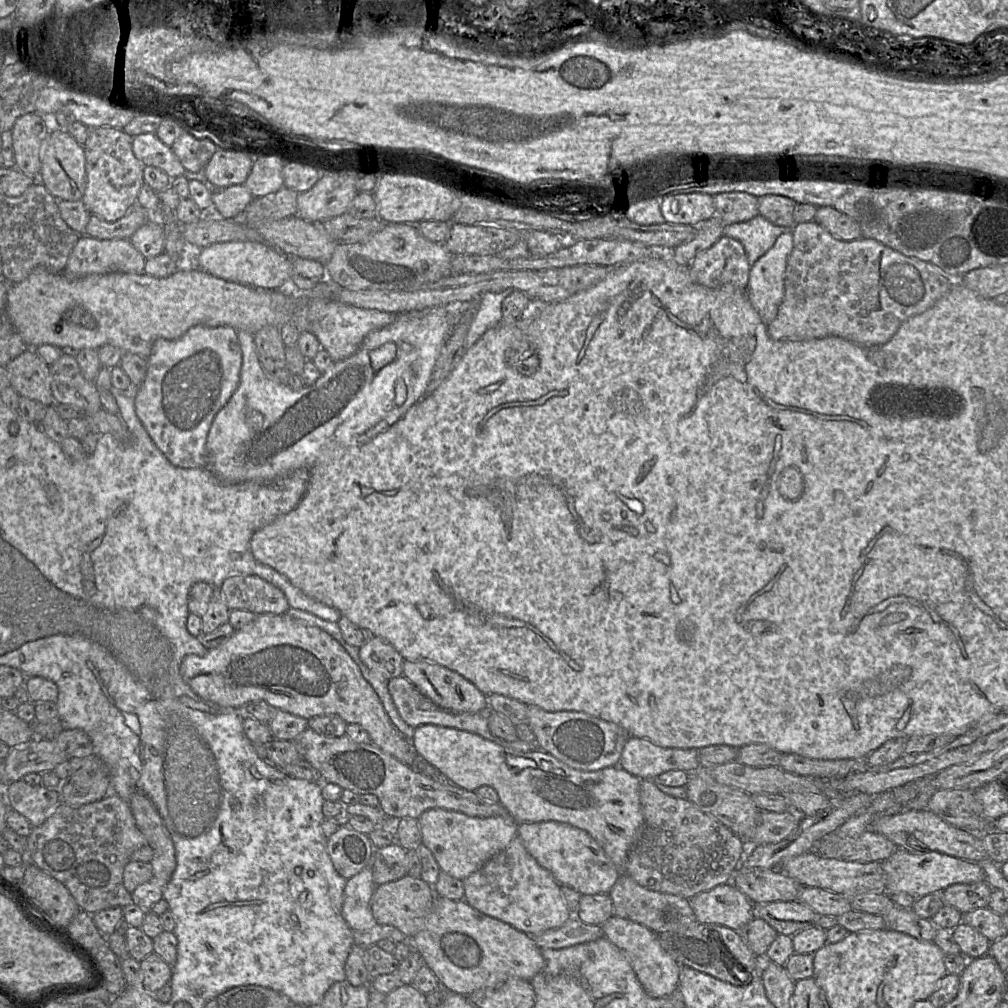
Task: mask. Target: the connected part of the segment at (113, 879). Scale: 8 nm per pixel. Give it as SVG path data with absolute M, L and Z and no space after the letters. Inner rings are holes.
M135 792L130 800L116 794L72 807L61 803L40 826L33 827L27 837L27 859L49 873L69 890L80 910L91 915L98 911L136 904L144 911L163 897L163 890L176 868L173 841L163 819L151 799ZM149 845L154 852L152 877L130 893L123 884L123 871L132 853Z

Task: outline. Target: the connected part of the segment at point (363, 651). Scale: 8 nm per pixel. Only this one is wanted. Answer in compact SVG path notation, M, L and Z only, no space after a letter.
M371 637L360 647L359 658L370 670L391 679L402 675L404 658L385 639Z

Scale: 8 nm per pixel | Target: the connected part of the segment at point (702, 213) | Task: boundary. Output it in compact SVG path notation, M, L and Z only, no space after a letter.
M700 192L668 194L662 197L660 209L669 224L695 225L716 214L713 196Z

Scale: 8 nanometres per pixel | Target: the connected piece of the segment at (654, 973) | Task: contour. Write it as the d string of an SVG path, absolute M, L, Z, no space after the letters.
M615 915L605 921L601 927L604 937L627 955L636 977L647 995L661 998L675 991L679 983L681 965L662 948L658 934L637 922Z

